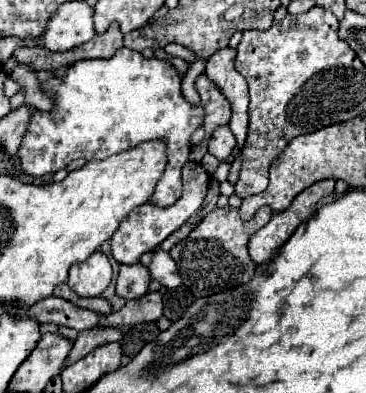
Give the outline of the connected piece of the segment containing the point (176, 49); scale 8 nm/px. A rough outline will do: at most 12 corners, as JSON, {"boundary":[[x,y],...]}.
{"boundary":[[180,44],[165,46],[166,53],[184,59],[189,64],[196,60],[191,50]]}

